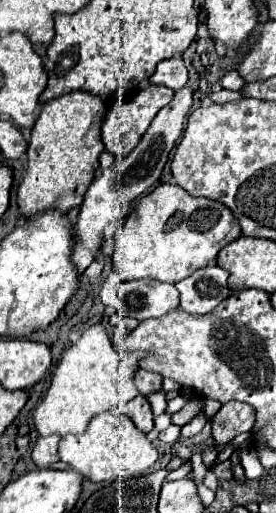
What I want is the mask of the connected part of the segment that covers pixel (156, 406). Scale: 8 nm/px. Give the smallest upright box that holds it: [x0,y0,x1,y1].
[149,391,167,415]

